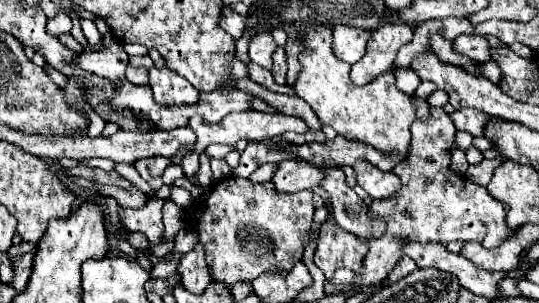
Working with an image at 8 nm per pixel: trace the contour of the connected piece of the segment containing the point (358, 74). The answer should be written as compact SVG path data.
M387 23L371 33L365 55L351 65L351 81L365 85L379 73L393 67L397 51L413 39L413 29L407 23Z

